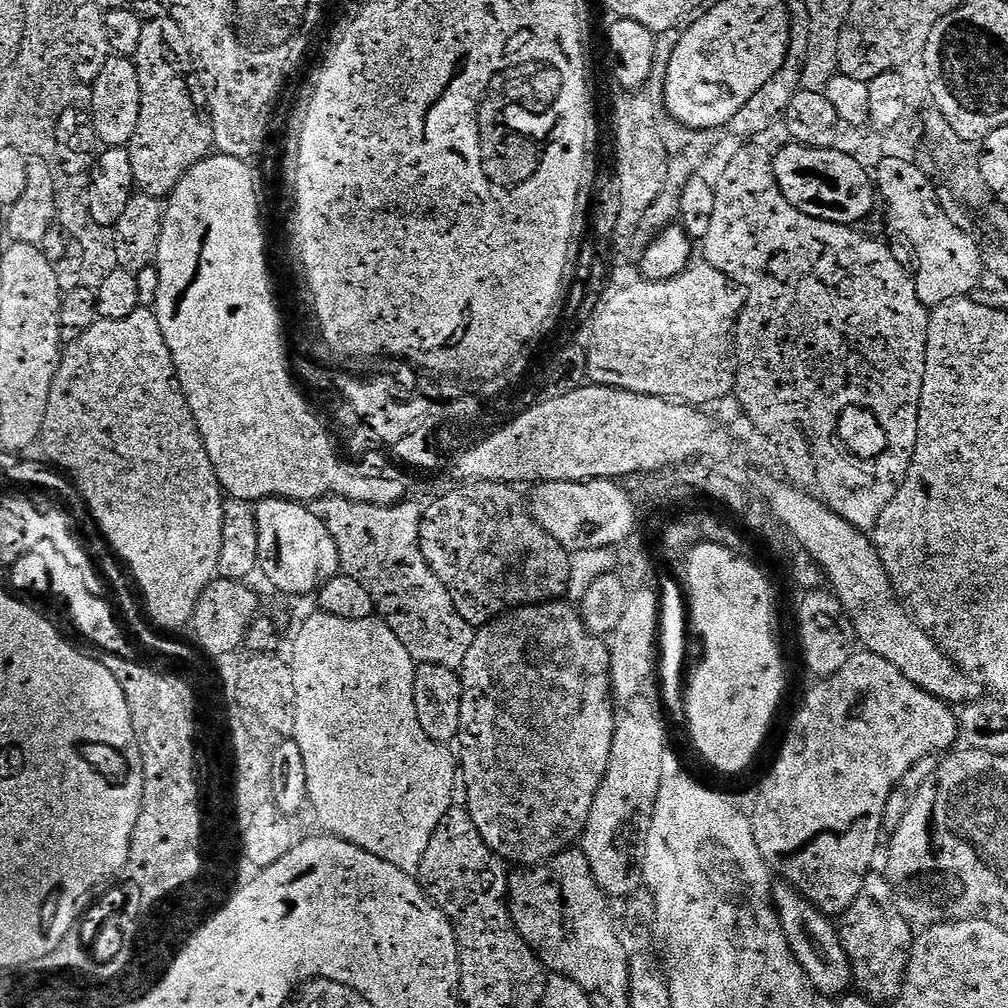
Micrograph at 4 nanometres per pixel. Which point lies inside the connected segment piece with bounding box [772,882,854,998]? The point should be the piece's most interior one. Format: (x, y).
(816, 943)

